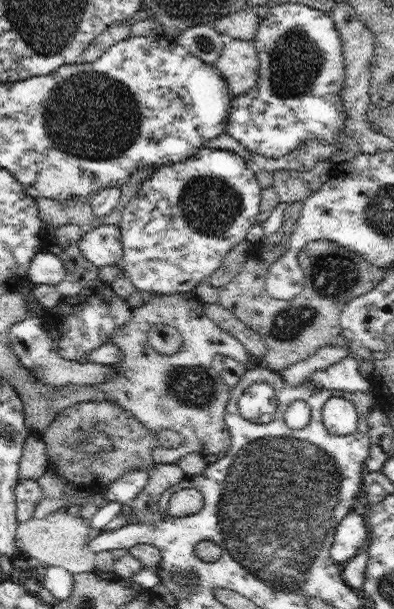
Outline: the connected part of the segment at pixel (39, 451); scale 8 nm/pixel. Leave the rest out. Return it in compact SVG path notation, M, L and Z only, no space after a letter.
M31 433L26 439L19 466L20 479L37 479L49 468L47 445L40 434Z

